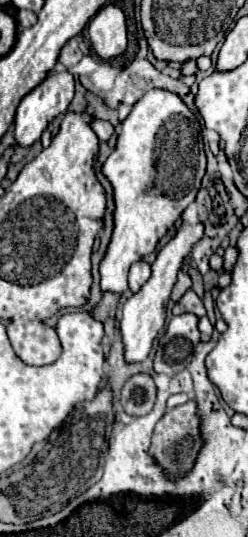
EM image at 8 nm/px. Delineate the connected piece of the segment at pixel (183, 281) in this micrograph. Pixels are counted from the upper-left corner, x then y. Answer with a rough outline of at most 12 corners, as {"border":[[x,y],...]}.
{"border":[[180,272],[172,288],[172,302],[178,302],[192,280],[188,274]]}

